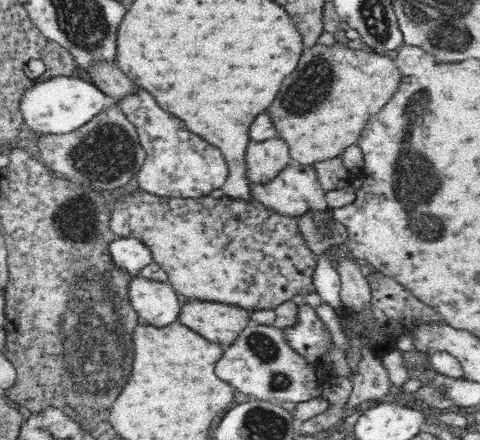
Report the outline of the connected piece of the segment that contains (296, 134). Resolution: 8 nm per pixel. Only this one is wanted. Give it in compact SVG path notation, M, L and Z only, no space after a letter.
M337 42L331 47L318 43L318 46L304 50L298 70L286 76L276 96L276 102L272 102L272 106L268 108L268 114L276 126L278 137L288 145L293 162L304 166L322 162L340 157L348 146L356 143L356 138L360 136L370 116L380 112L382 106L390 102L402 79L403 74L395 61L385 54L366 52L364 49L350 49Z

